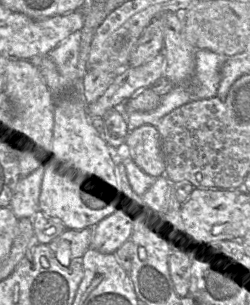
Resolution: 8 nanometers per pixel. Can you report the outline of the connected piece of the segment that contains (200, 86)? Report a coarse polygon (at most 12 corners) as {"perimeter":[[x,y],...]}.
{"perimeter":[[195,52],[187,84],[160,96],[158,106],[126,117],[128,133],[186,103],[217,95],[223,63],[230,57]]}

